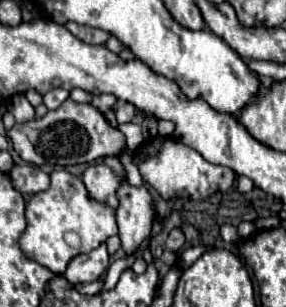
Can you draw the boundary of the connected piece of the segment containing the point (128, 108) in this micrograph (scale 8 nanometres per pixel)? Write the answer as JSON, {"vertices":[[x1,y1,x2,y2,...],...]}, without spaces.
{"vertices":[[117,102,117,104,113,106,113,110,115,110,115,114,117,114,117,122,119,122,119,124,131,122,133,116,135,116,135,106,129,104,129,102]]}

